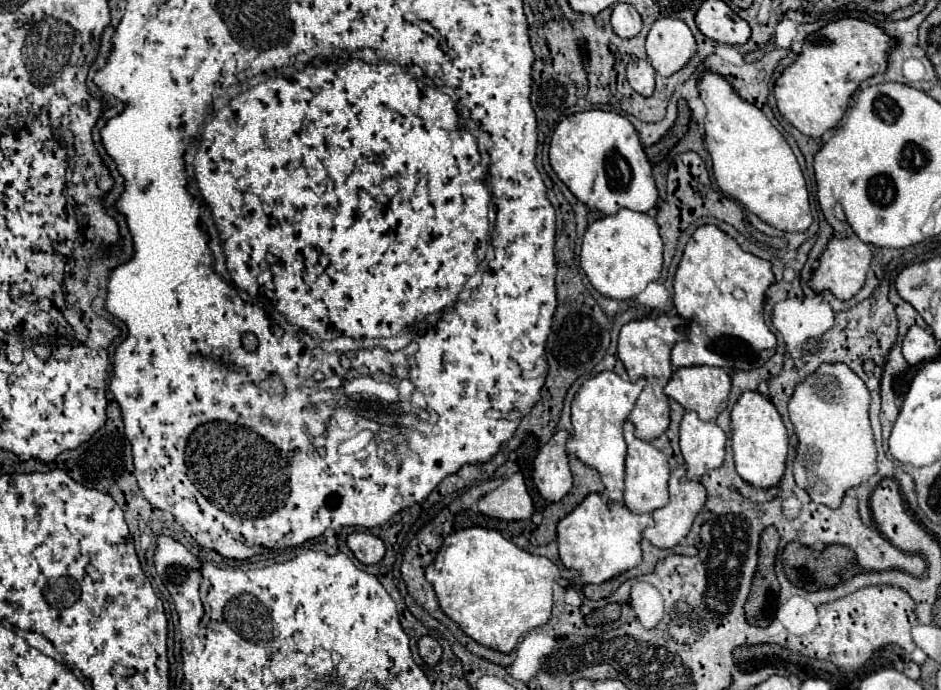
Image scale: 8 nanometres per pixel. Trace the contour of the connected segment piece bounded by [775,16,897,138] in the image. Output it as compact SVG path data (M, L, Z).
M847 16L847 18L841 18L837 22L823 26L819 32L813 32L807 36L807 40L803 44L803 52L775 80L775 100L777 100L779 112L801 134L813 136L813 138L823 136L827 130L833 130L841 122L841 118L847 110L847 104L849 104L853 92L859 88L859 84L875 74L887 70L889 54L893 52L893 48L897 48L897 38L887 36L887 32L881 26L861 20L861 18Z

